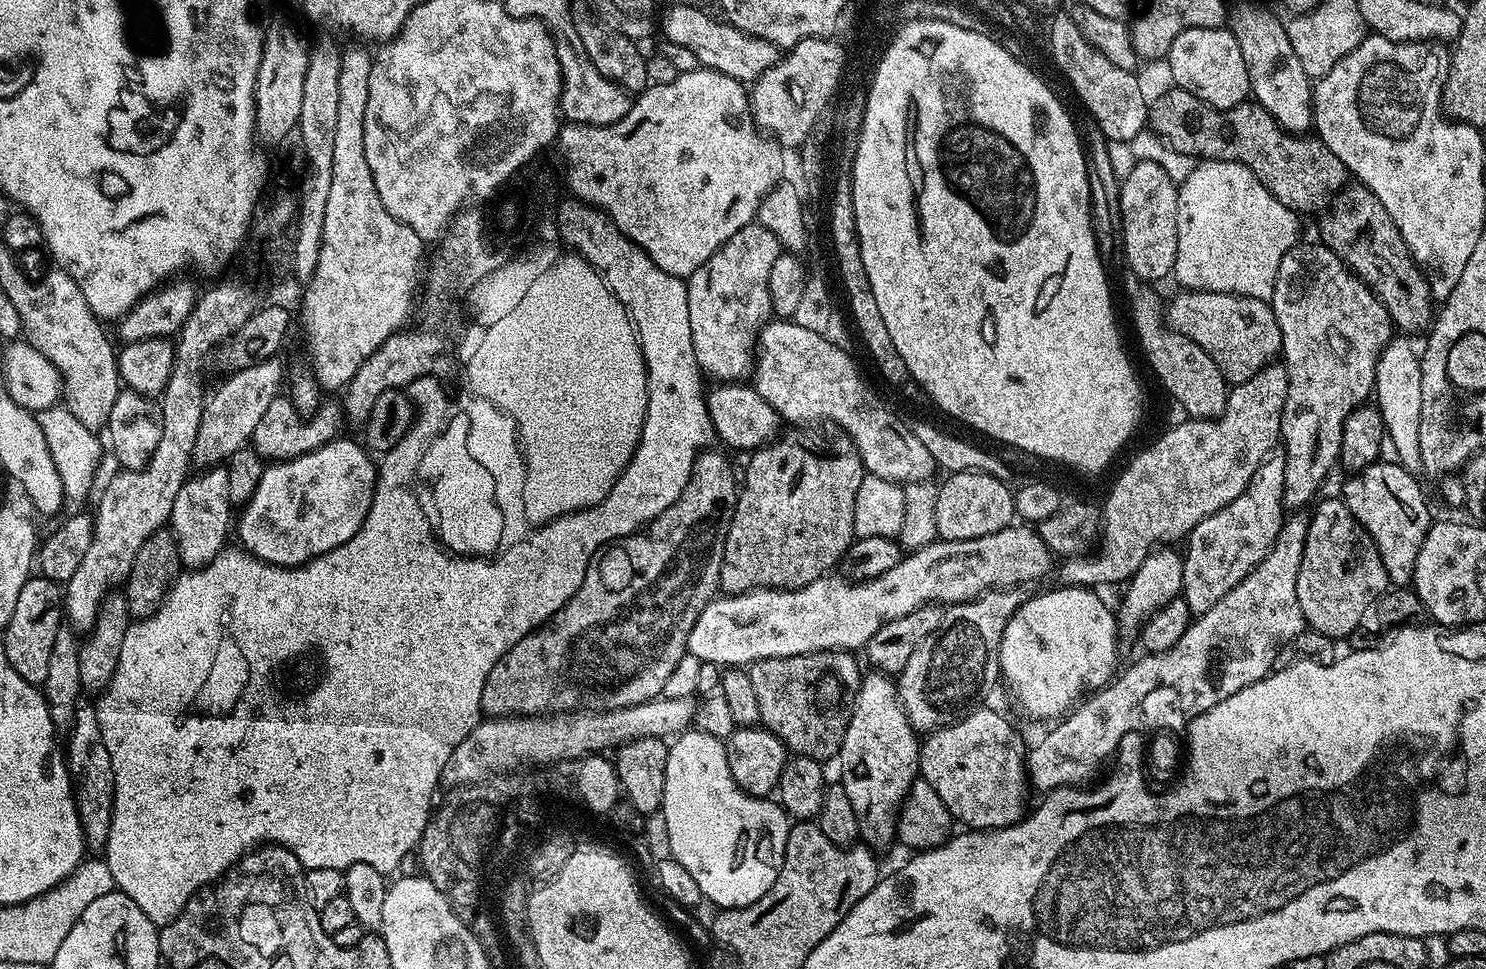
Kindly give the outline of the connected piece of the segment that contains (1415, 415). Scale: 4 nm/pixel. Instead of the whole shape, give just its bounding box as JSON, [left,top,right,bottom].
[1374,338,1422,474]

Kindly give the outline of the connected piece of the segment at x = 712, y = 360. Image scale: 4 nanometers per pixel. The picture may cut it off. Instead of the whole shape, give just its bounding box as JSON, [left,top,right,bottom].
[687,222,782,382]

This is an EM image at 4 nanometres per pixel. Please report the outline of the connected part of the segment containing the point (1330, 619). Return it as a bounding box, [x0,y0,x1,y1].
[1298,499,1389,638]

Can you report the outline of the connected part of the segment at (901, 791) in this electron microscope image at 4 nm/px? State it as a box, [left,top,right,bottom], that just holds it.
[838,670,921,850]

